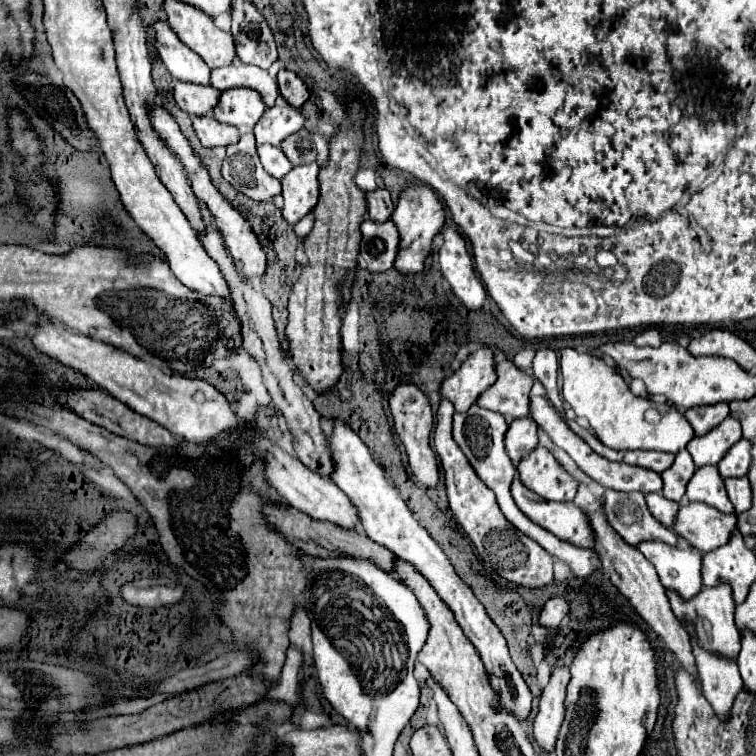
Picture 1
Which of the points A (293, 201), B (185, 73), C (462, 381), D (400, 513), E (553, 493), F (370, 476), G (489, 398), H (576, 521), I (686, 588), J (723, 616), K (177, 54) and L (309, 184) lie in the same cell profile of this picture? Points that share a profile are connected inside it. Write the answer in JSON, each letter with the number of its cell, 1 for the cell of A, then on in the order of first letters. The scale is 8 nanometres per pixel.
{"A":1,"B":2,"C":3,"D":4,"E":5,"F":4,"G":6,"H":7,"I":8,"J":9,"K":2,"L":1}

